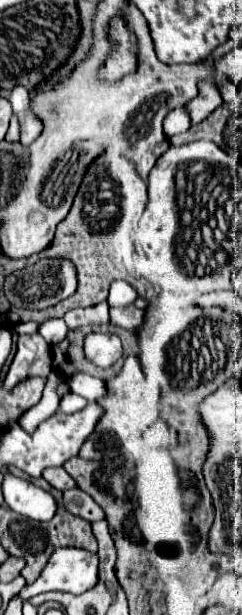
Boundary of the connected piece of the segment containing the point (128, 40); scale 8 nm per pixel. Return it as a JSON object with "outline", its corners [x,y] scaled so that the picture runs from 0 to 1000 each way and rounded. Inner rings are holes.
{"outline":[[[459,28],[450,34],[450,70],[459,70],[459,83],[426,102],[426,109],[401,112],[401,128],[417,135],[492,135],[508,125],[558,119],[574,112],[574,76],[566,76],[566,63],[541,54],[533,34],[517,28]]]}

